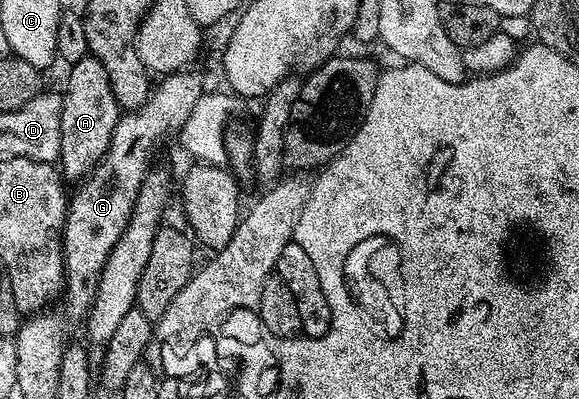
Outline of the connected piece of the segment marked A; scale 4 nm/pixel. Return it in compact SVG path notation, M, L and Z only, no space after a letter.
M94 57L71 63L68 83L62 89L64 107L60 113L62 148L58 159L59 169L69 183L76 184L91 174L93 168L106 156L114 128L121 116L120 105L114 96L106 68Z

